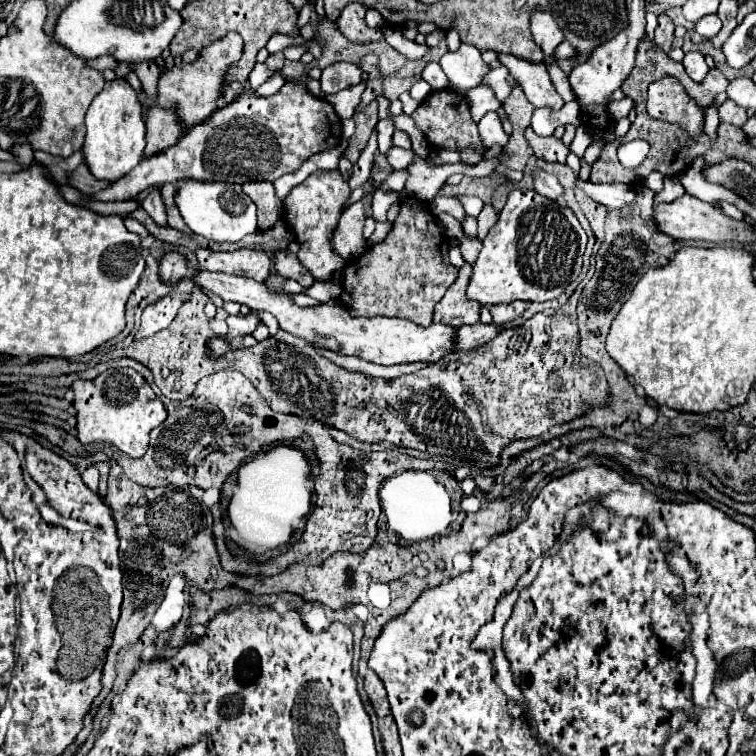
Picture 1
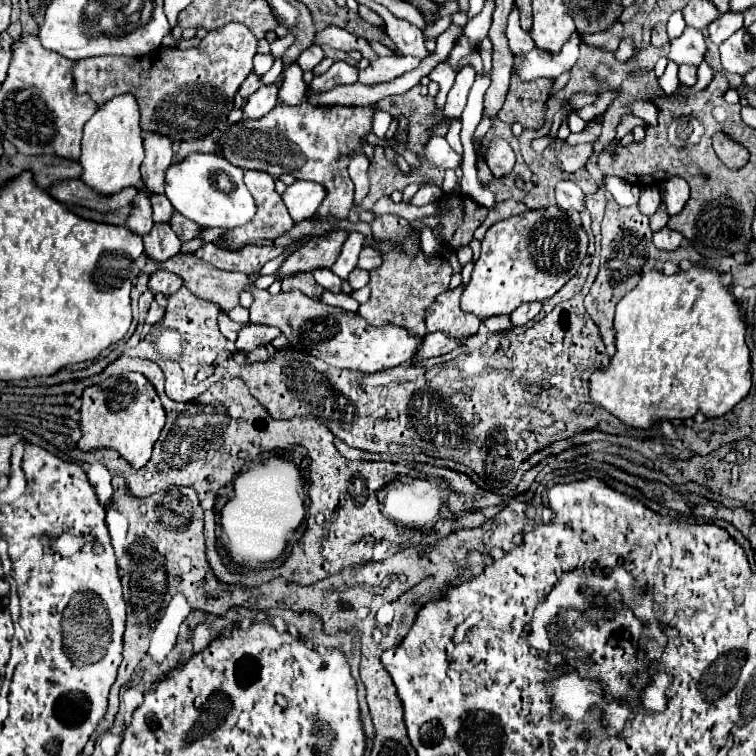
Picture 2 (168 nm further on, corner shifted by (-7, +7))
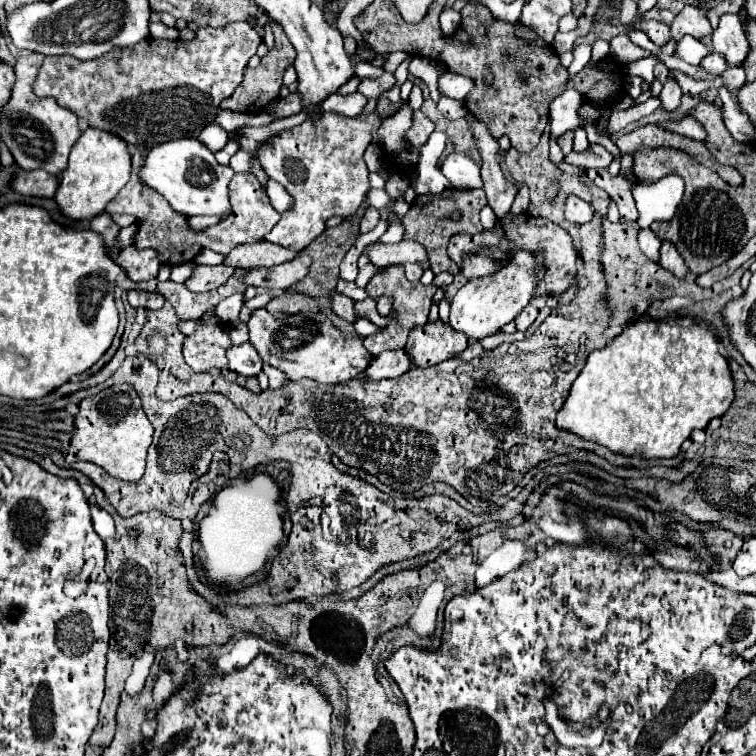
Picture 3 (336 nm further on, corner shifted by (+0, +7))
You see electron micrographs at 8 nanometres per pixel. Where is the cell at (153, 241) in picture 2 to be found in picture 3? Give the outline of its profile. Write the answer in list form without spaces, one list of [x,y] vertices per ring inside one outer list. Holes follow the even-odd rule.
[[[127,246],[121,252],[121,256],[117,256],[115,262],[127,272],[127,278],[133,280],[133,282],[157,278],[157,272],[159,272],[157,252],[153,252],[151,248],[135,250],[135,248]]]

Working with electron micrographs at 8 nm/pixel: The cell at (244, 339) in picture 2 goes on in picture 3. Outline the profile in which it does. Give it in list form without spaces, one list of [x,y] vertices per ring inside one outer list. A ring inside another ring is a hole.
[[[249,342],[241,344],[241,346],[231,346],[227,352],[227,360],[229,360],[229,370],[237,372],[245,378],[259,376],[261,368],[263,368],[261,358],[257,356],[257,352],[253,352],[253,346]]]

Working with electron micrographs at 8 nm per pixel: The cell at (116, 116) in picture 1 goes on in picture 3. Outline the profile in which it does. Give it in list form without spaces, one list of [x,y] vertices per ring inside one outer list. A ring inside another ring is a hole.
[[[87,128],[71,150],[69,166],[59,176],[59,188],[55,192],[55,202],[59,212],[69,220],[91,220],[105,212],[109,200],[127,184],[131,172],[131,154],[121,138],[101,132],[97,128]]]

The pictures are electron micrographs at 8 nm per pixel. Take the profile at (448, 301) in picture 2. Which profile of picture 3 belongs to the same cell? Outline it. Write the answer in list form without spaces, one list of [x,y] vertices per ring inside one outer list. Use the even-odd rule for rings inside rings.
[[[427,322],[423,328],[415,328],[409,334],[405,352],[411,360],[411,368],[429,368],[443,360],[459,356],[467,348],[465,336],[453,332],[449,324]]]

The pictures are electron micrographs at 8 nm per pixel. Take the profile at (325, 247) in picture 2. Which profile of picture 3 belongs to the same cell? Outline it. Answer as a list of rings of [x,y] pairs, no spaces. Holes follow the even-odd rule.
[[[299,254],[291,262],[273,268],[251,268],[243,276],[243,282],[247,286],[263,286],[267,290],[287,290],[305,278],[309,264],[311,258],[307,254]]]

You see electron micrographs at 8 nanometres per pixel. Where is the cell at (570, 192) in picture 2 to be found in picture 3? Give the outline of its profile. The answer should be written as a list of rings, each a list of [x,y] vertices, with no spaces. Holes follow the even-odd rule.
[[[571,196],[567,198],[567,204],[565,204],[565,218],[569,222],[575,222],[575,224],[587,224],[591,218],[593,218],[593,208],[589,202],[577,198],[577,196]]]

